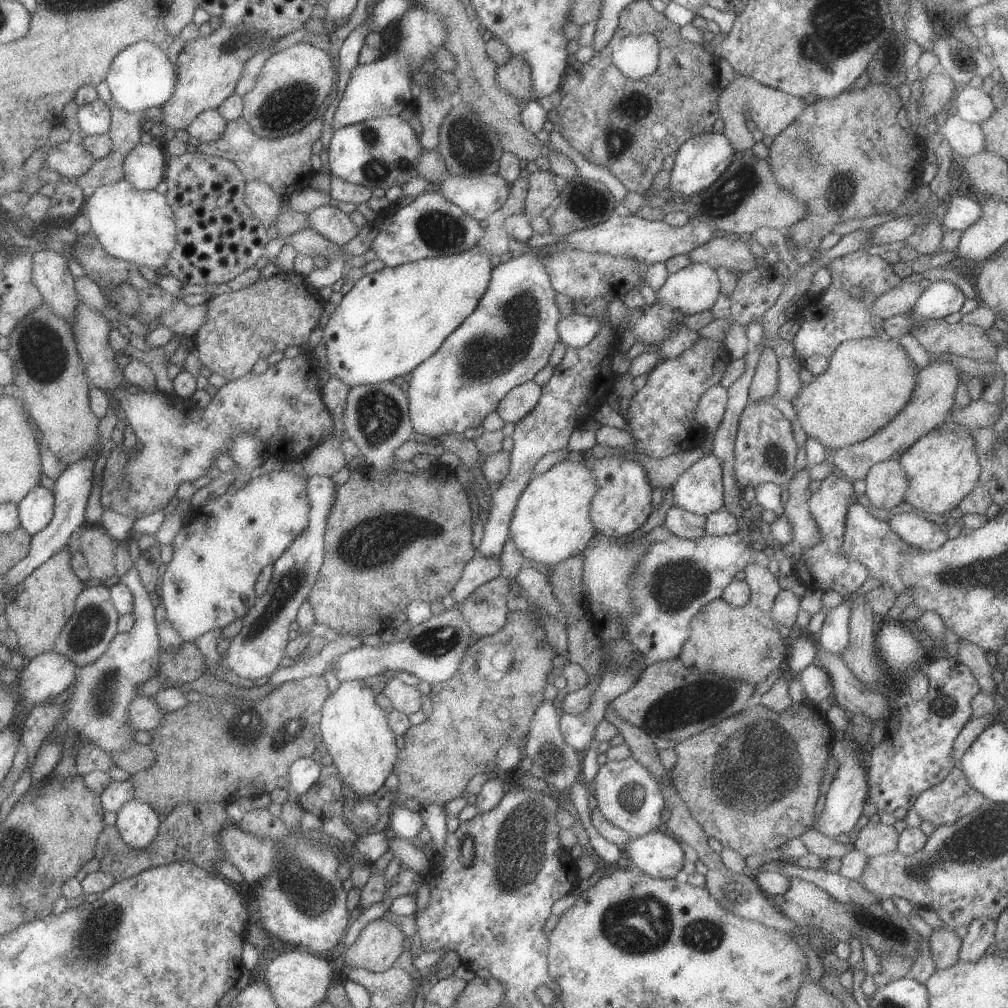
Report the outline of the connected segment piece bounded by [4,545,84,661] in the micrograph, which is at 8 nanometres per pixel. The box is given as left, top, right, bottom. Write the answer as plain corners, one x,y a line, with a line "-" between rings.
65,545
35,568
29,576
4,591
6,621
16,634
18,641
16,651
26,661
53,650
55,638
71,618
76,596
84,589
84,584
73,572
69,558
71,554

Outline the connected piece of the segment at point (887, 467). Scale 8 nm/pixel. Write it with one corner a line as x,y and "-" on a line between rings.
897,460
875,463
864,479
864,495
870,505
887,511
904,501
909,488
907,476

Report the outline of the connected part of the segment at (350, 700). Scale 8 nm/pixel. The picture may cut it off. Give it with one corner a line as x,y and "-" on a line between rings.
343,680
324,700
319,722
327,754
337,768
344,793
351,797
370,797
383,786
397,760
395,735
387,724
387,712
375,703
375,692
362,680

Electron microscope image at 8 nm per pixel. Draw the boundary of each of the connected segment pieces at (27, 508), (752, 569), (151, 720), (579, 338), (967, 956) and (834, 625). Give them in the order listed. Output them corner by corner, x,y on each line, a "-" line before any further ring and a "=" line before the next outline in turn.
41,484
35,486
23,500
16,504
18,508
18,520
20,527
33,536
36,532
43,530
52,519
54,507
54,494
=
755,562
745,566
743,573
750,592
749,603
769,616
773,601
781,590
777,584
777,575
772,575
766,566
=
144,695
135,696
127,708
127,726
133,730
152,731
163,724
165,712
159,710
159,706
151,700
151,697
=
576,313
559,318
559,322
555,324
560,342
565,347
573,348
581,348
593,339
595,332
599,330
599,326
601,326
601,322
596,316
588,317
=
975,918
967,925
967,932
961,939
961,948
958,960
961,962
974,962
984,955
987,946
994,942
996,920
991,918
=
845,599
839,605
829,608
814,638
817,647
834,655
840,655
845,650
849,640
849,612
851,604
845,602

